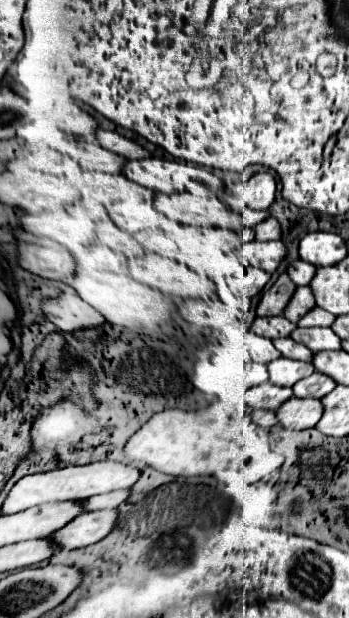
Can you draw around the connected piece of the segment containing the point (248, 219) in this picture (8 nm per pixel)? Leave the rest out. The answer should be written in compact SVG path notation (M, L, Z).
M243 210L243 212L241 212L241 216L243 216L243 224L251 228L253 224L257 224L257 222L265 220L265 218L269 216L269 212L257 212L257 210Z

